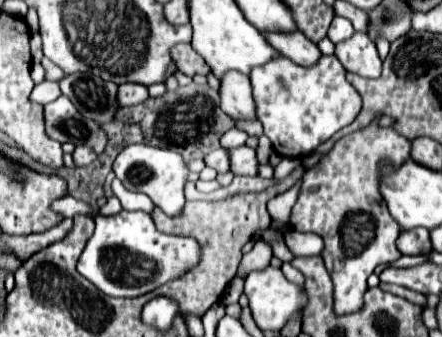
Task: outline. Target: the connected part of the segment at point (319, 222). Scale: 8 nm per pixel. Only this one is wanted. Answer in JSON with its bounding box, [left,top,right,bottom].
[289,119,411,313]

